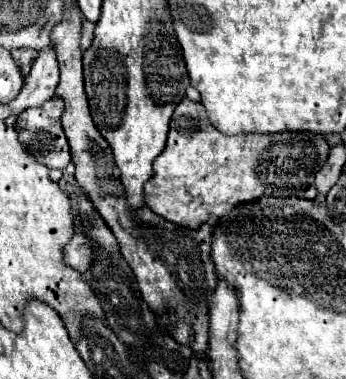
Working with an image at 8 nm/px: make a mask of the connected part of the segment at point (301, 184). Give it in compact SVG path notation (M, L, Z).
M183 98L171 118L169 138L165 150L155 158L153 170L155 176L145 184L145 202L161 218L175 222L185 228L197 228L203 222L217 224L231 206L237 206L247 200L257 200L259 196L303 196L303 192L313 186L315 174L323 168L329 156L329 142L325 136L315 132L279 132L279 134L221 134L207 118L207 112L201 102Z

